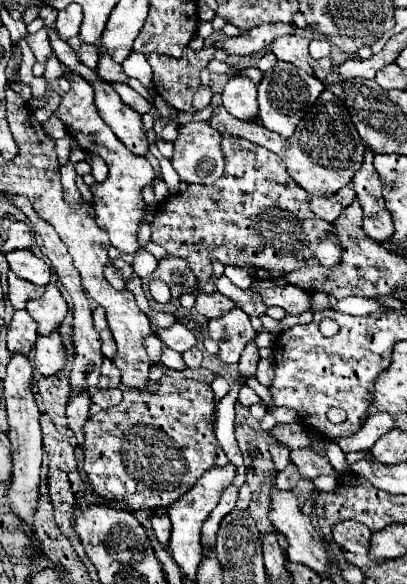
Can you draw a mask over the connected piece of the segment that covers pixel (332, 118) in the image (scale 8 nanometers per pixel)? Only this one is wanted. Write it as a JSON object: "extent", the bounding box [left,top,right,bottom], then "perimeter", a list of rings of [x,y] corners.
{"extent":[209,91,365,195],"perimeter":[[[323,91],[317,103],[309,109],[305,119],[297,125],[297,131],[289,139],[281,139],[277,133],[267,131],[259,123],[241,123],[239,119],[233,119],[225,111],[223,105],[217,107],[217,111],[211,115],[209,125],[217,129],[221,135],[237,135],[243,137],[255,145],[261,145],[273,153],[277,153],[283,163],[287,165],[289,175],[309,193],[309,195],[335,195],[341,187],[349,185],[353,175],[361,169],[363,165],[363,155],[365,155],[365,143],[359,137],[349,109],[345,103],[335,97],[331,91]]]}

